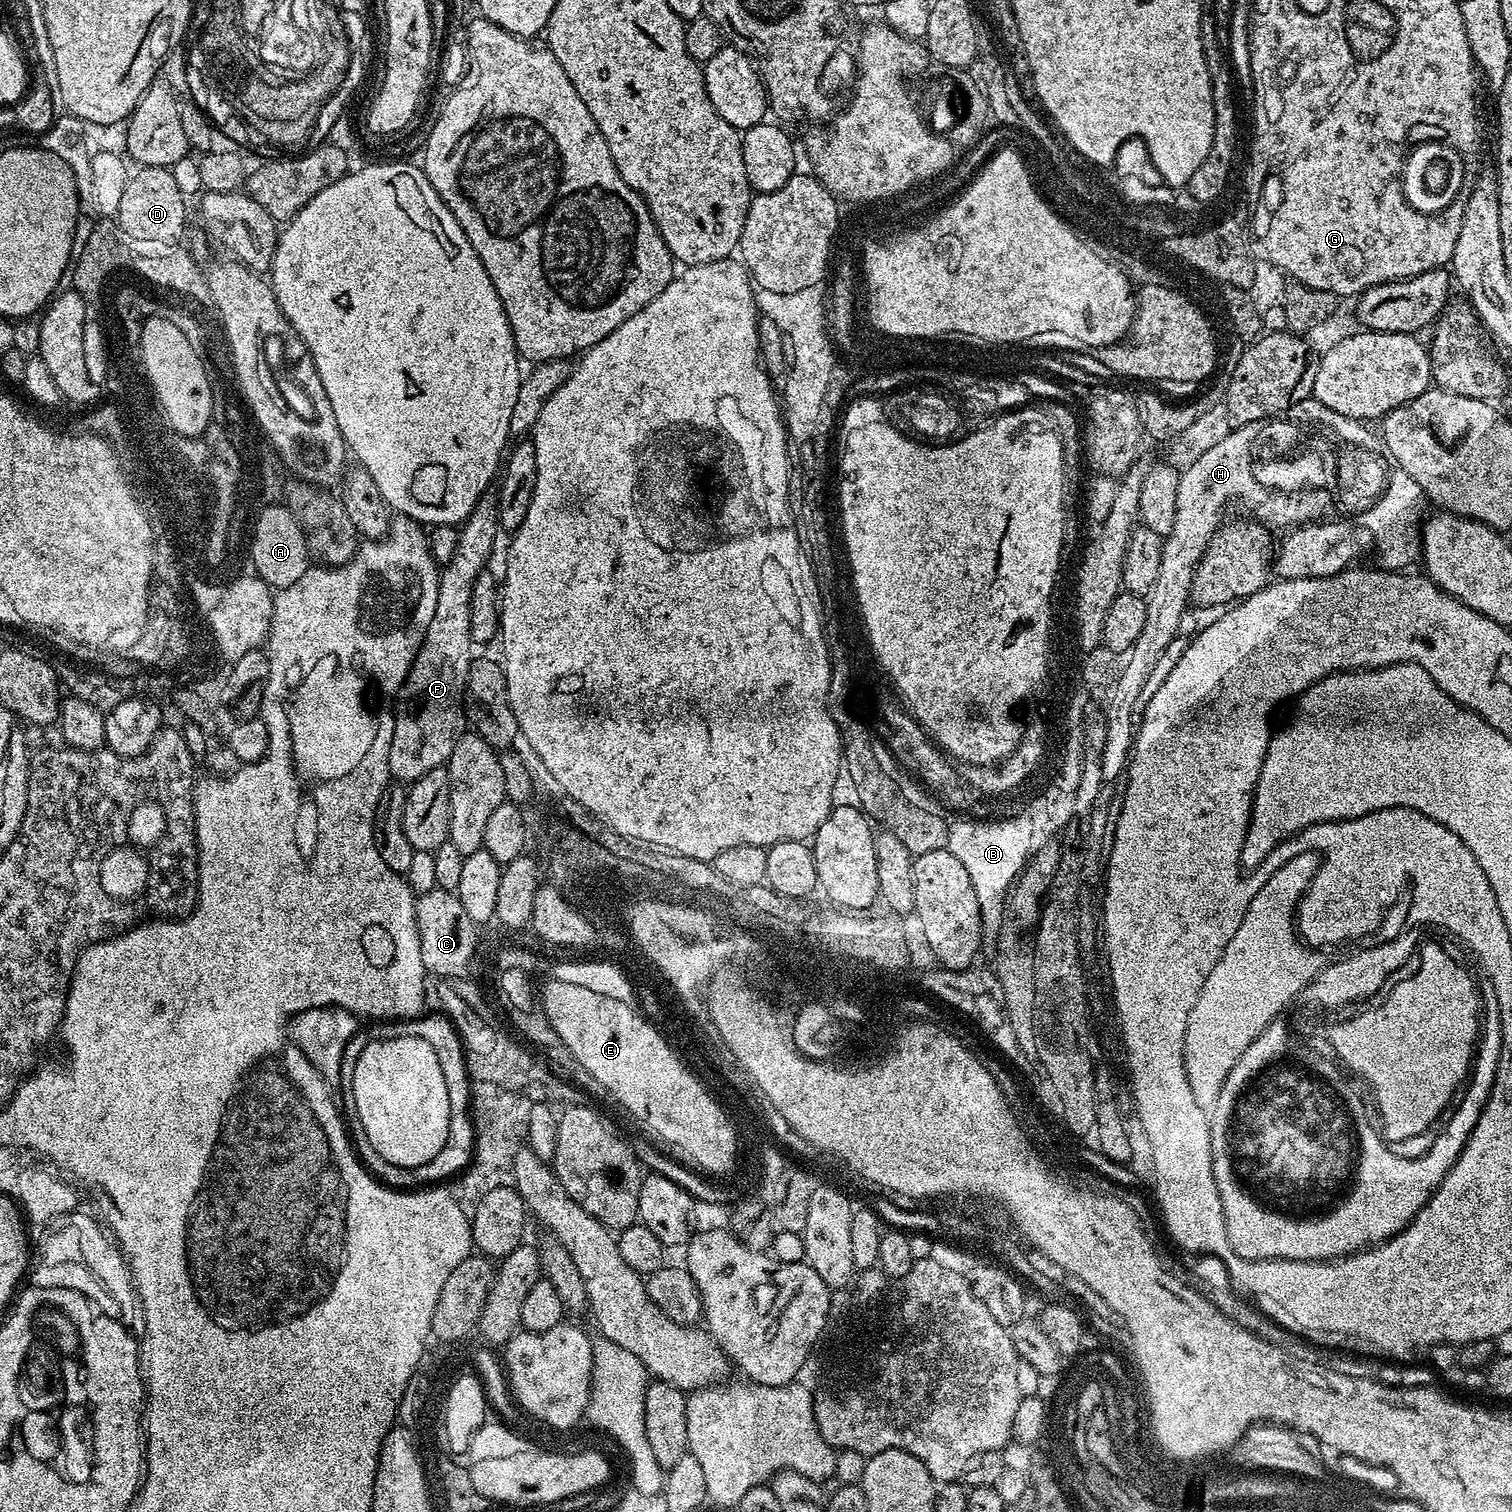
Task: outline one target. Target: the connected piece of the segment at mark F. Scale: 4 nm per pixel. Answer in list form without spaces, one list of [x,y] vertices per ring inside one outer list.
[[[490,496],[481,497],[479,503],[476,504],[474,510],[470,515],[464,520],[464,523],[459,527],[460,534],[458,540],[458,547],[454,552],[453,558],[451,558],[450,562],[446,565],[443,565],[440,573],[439,580],[439,590],[438,590],[438,603],[435,606],[435,612],[433,621],[430,622],[430,627],[426,632],[426,636],[423,638],[423,644],[419,647],[418,654],[415,655],[414,662],[411,664],[411,669],[407,674],[407,678],[404,680],[404,686],[400,691],[400,699],[402,698],[402,702],[399,704],[396,714],[392,716],[392,736],[391,736],[391,744],[390,744],[390,754],[387,755],[388,760],[388,773],[389,775],[399,783],[403,784],[411,784],[413,781],[418,778],[424,776],[432,769],[436,769],[438,767],[443,767],[450,756],[453,753],[454,746],[457,745],[457,742],[460,740],[460,737],[464,734],[464,729],[466,726],[466,717],[463,711],[464,704],[464,694],[465,688],[468,685],[469,680],[469,668],[472,665],[474,659],[474,645],[472,642],[472,635],[470,634],[470,598],[473,596],[473,584],[480,577],[481,573],[485,571],[485,568],[488,566],[487,562],[494,550],[494,546],[496,544],[496,536],[500,534],[499,527],[499,513],[498,506],[495,502],[495,499]]]

